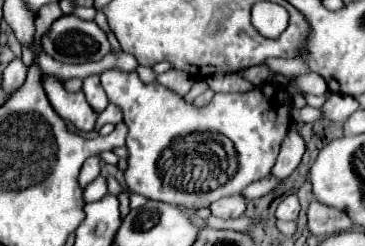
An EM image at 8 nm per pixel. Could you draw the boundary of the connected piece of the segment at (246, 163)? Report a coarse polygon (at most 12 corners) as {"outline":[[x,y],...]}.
{"outline":[[137,73],[101,87],[129,191],[209,207],[267,177],[291,127],[273,81],[189,105]]}

